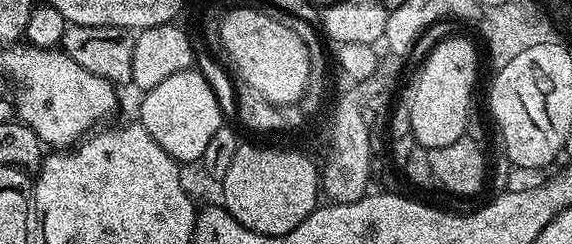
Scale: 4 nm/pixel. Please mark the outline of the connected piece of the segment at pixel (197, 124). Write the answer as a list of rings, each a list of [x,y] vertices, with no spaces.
[[[191,67],[184,71],[176,71],[176,75],[172,75],[169,79],[164,79],[164,83],[160,83],[157,87],[145,90],[141,94],[142,106],[139,107],[140,124],[146,128],[148,135],[152,135],[152,139],[156,139],[156,143],[160,143],[160,147],[164,147],[164,151],[168,151],[168,155],[172,160],[185,163],[185,161],[201,162],[204,155],[204,147],[208,147],[212,135],[216,135],[216,131],[224,124],[222,117],[222,105],[218,102],[218,97],[214,94],[214,89],[210,86],[210,81],[202,73],[197,73],[197,68]]]

